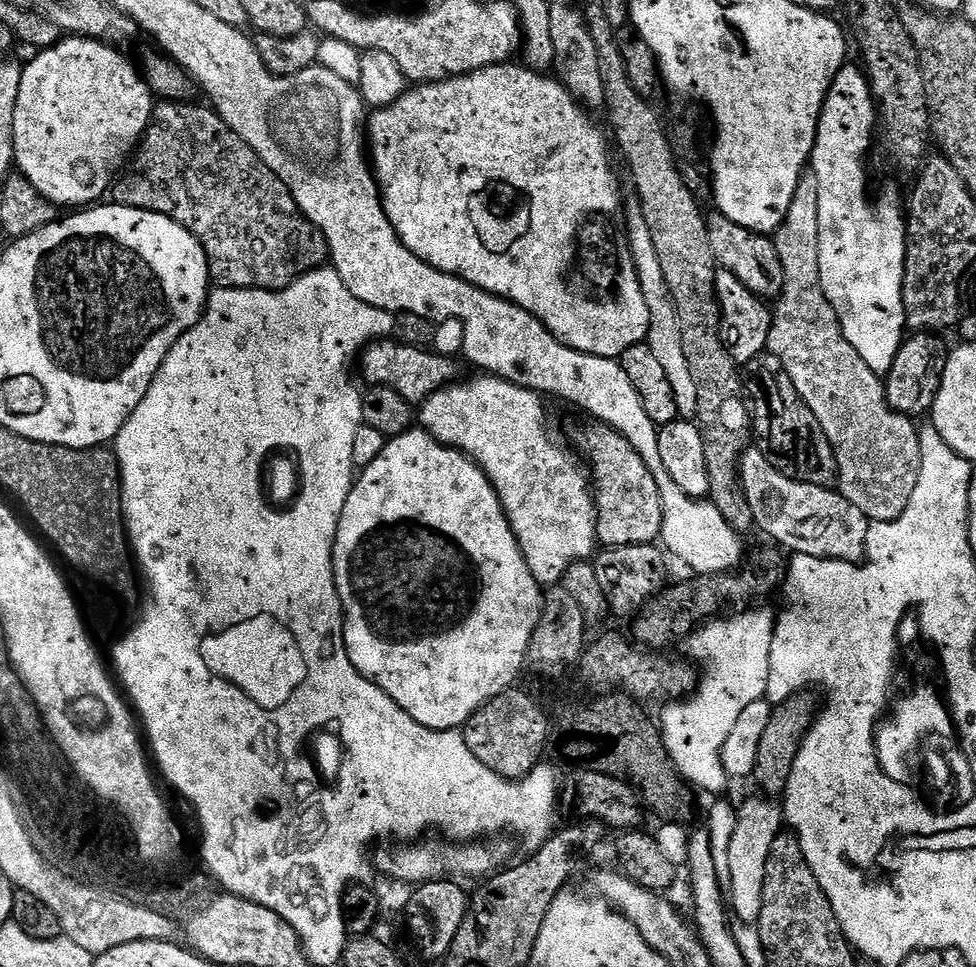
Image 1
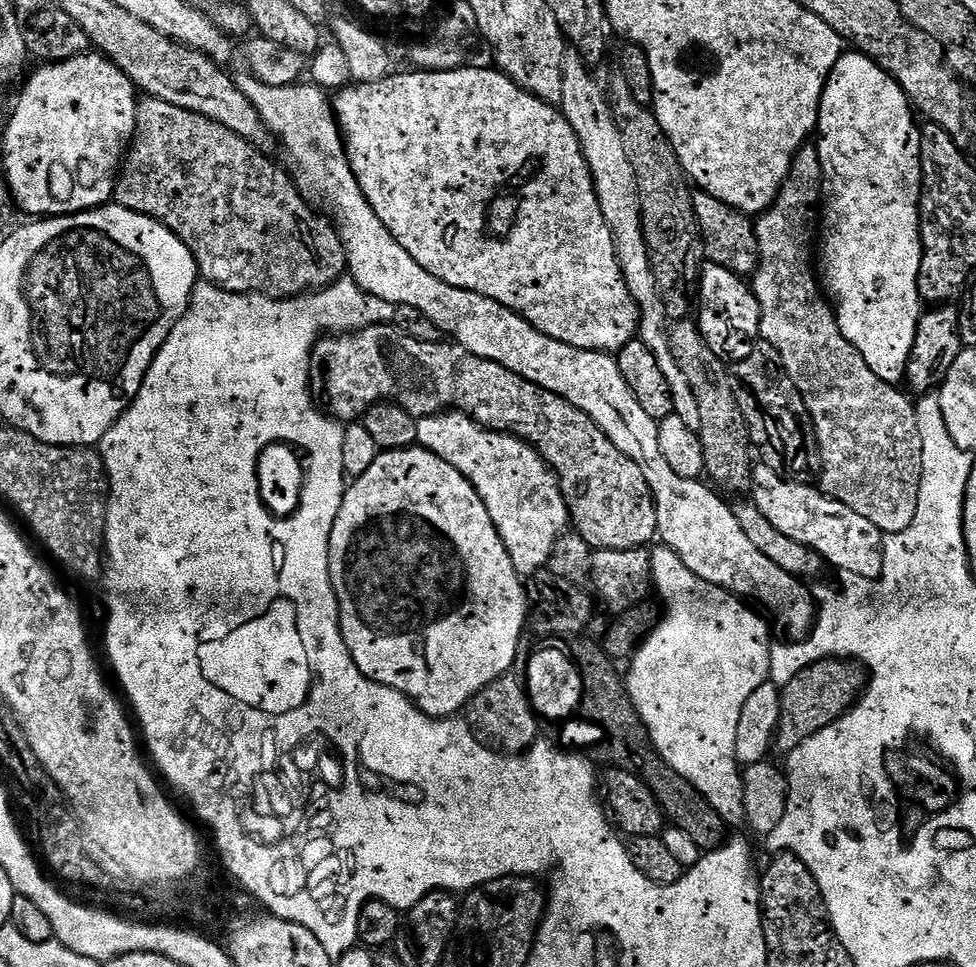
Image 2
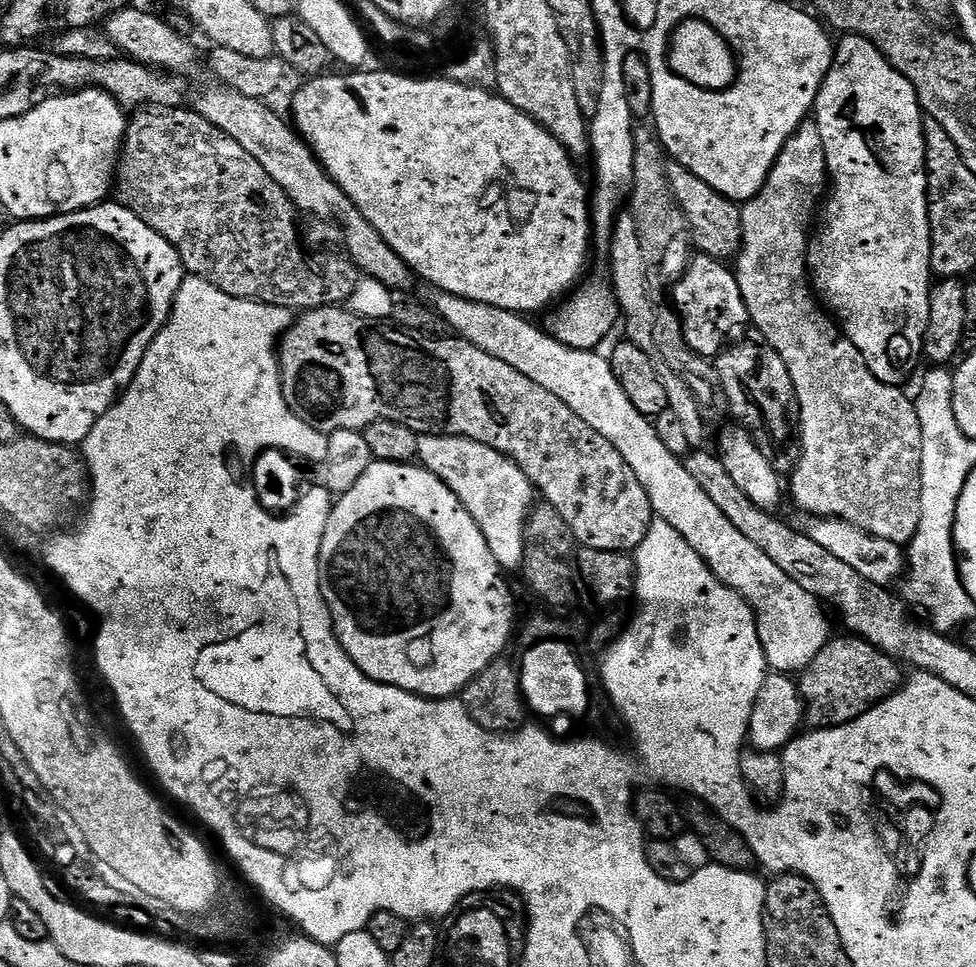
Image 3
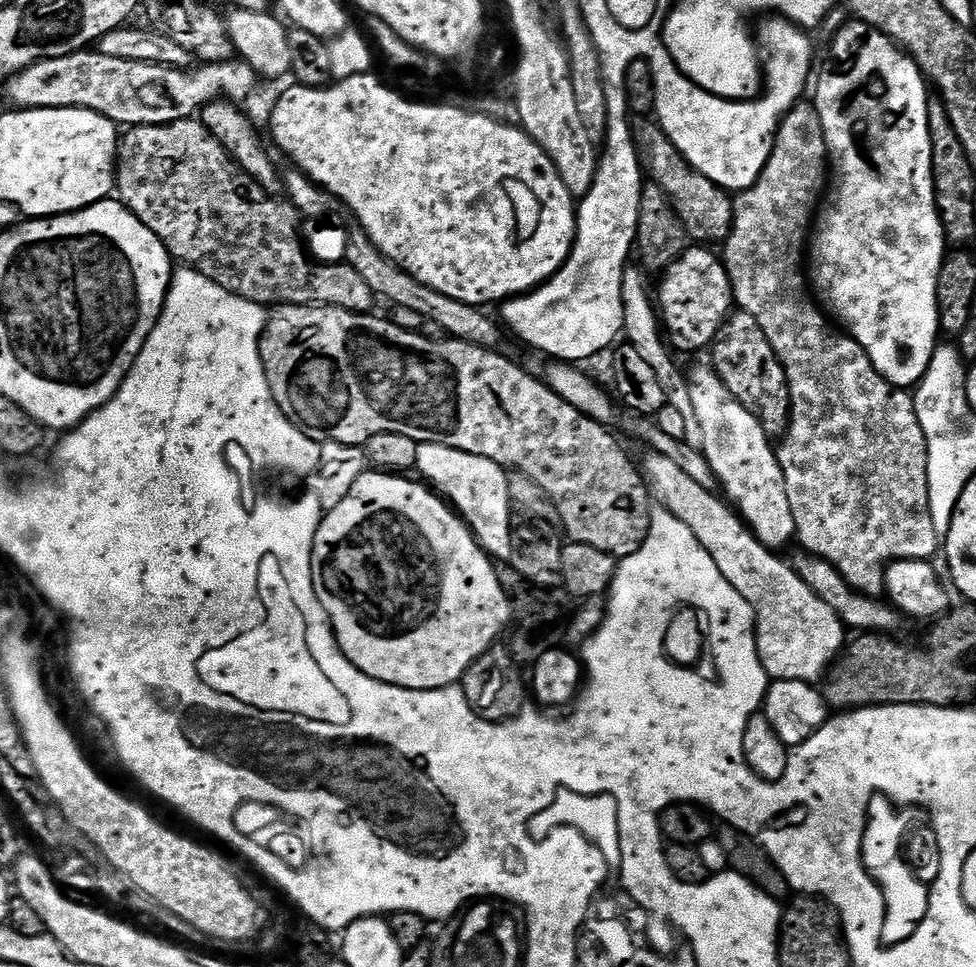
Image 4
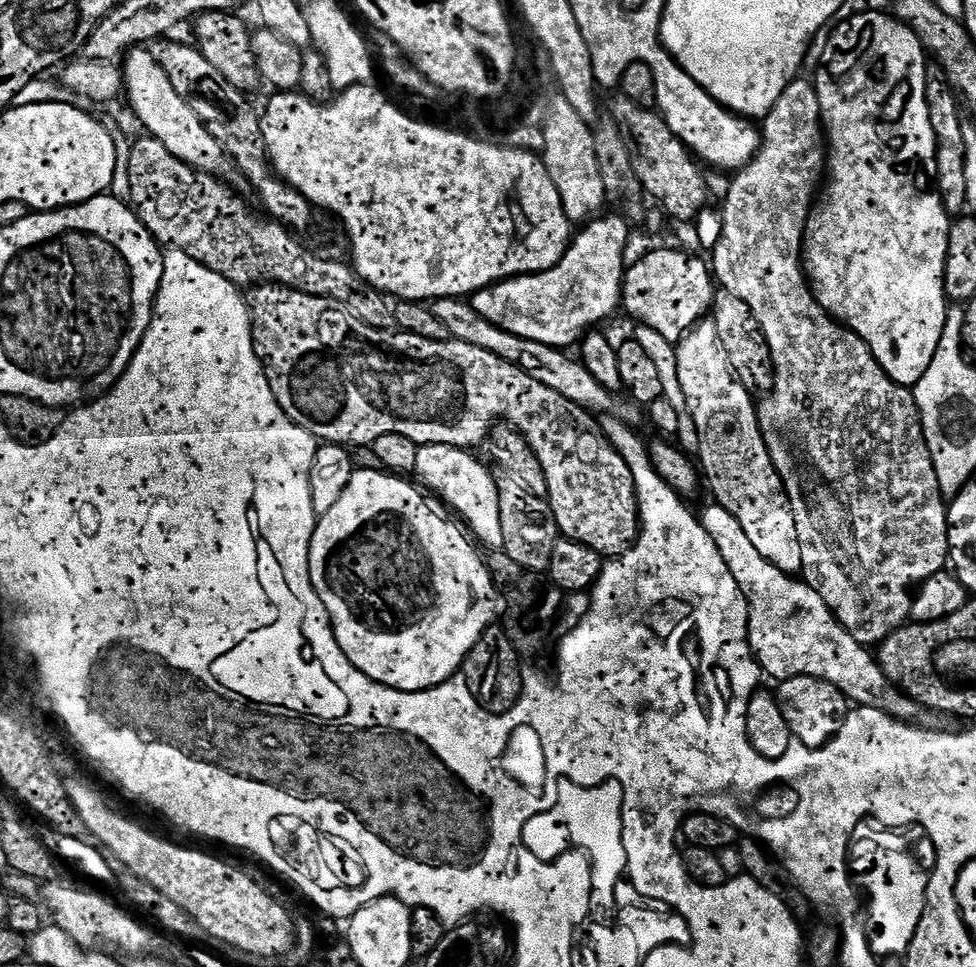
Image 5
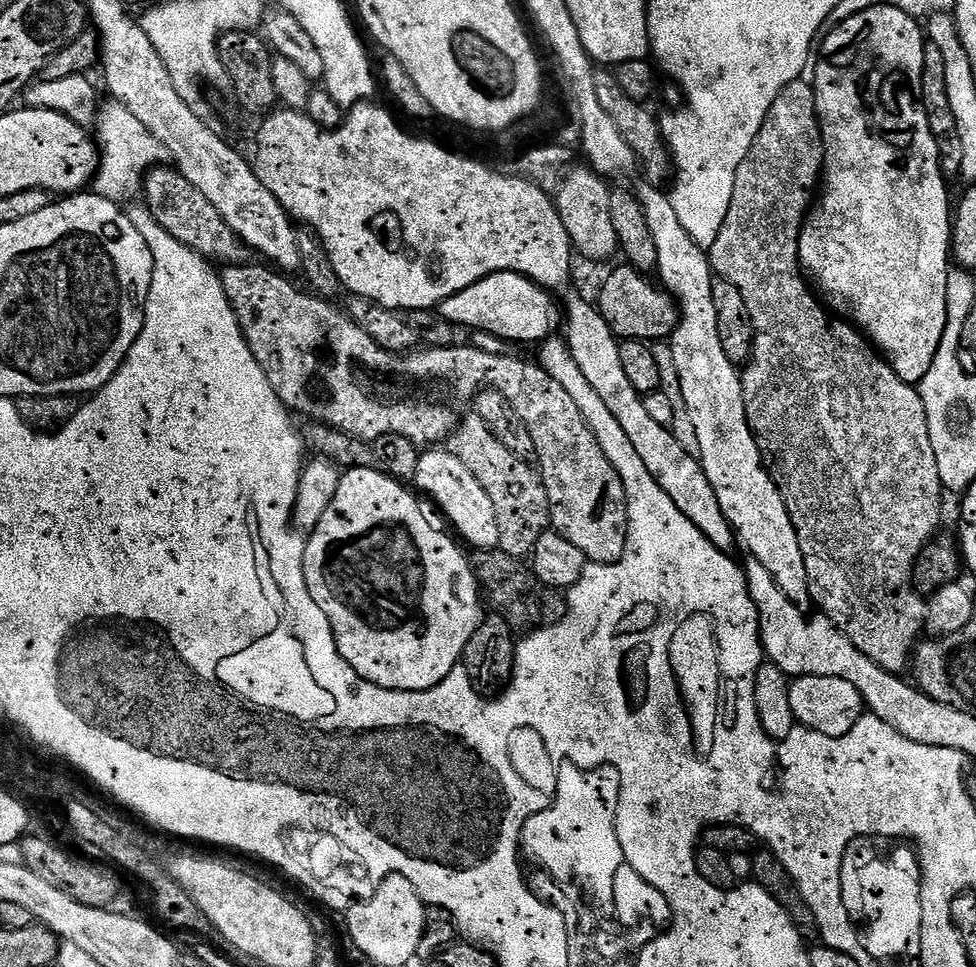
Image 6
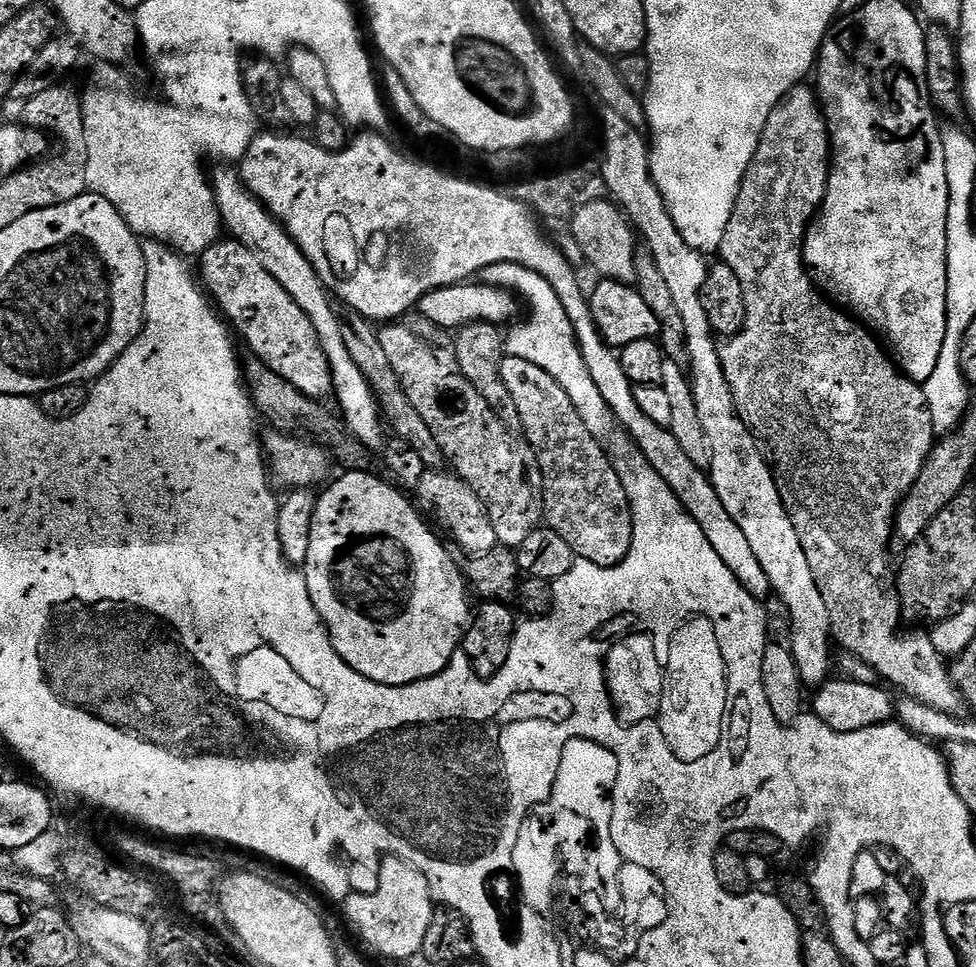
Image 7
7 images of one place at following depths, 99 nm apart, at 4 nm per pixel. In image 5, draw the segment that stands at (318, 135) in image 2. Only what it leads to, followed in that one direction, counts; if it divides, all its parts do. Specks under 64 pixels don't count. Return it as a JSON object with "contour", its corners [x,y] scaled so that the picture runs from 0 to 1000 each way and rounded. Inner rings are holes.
{"contour":[[[733,519],[726,522],[721,534],[719,529],[719,541],[766,624],[766,663],[780,696],[792,699],[795,705],[815,699],[842,701],[859,709],[874,729],[899,732],[915,745],[938,746],[938,740],[945,736],[943,729],[910,704],[901,681],[860,645],[839,614],[823,599],[797,589],[797,585],[781,577],[748,527]]]}

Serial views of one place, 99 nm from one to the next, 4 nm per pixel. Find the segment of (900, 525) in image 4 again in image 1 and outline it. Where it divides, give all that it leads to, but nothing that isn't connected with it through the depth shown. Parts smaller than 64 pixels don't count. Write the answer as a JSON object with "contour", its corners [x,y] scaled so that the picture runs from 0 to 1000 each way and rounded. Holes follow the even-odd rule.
{"contour":[[[826,180],[818,188],[818,196],[814,196],[814,209],[809,209],[809,217],[805,221],[801,234],[793,241],[793,247],[797,267],[801,273],[803,295],[797,309],[794,311],[794,314],[796,313],[795,319],[793,314],[786,363],[798,370],[805,383],[805,387],[809,387],[809,395],[814,395],[814,403],[818,403],[818,407],[824,413],[826,420],[830,420],[834,432],[838,432],[838,441],[842,441],[842,445],[855,465],[861,512],[867,515],[867,519],[875,519],[875,523],[879,523],[879,527],[883,527],[883,532],[890,540],[912,540],[924,533],[928,527],[928,523],[932,523],[932,515],[936,515],[936,503],[941,503],[941,490],[943,489],[943,448],[940,440],[934,440],[938,437],[931,431],[926,430],[923,426],[917,426],[912,421],[906,406],[906,393],[903,392],[899,385],[891,383],[891,378],[887,378],[887,374],[883,374],[883,370],[879,367],[879,362],[875,362],[875,358],[871,358],[871,354],[867,354],[867,350],[863,345],[863,337],[861,336],[859,325],[855,325],[855,316],[850,316],[850,312],[846,312],[846,304],[842,300],[840,280],[838,279],[838,205],[836,204],[835,182]]]}

